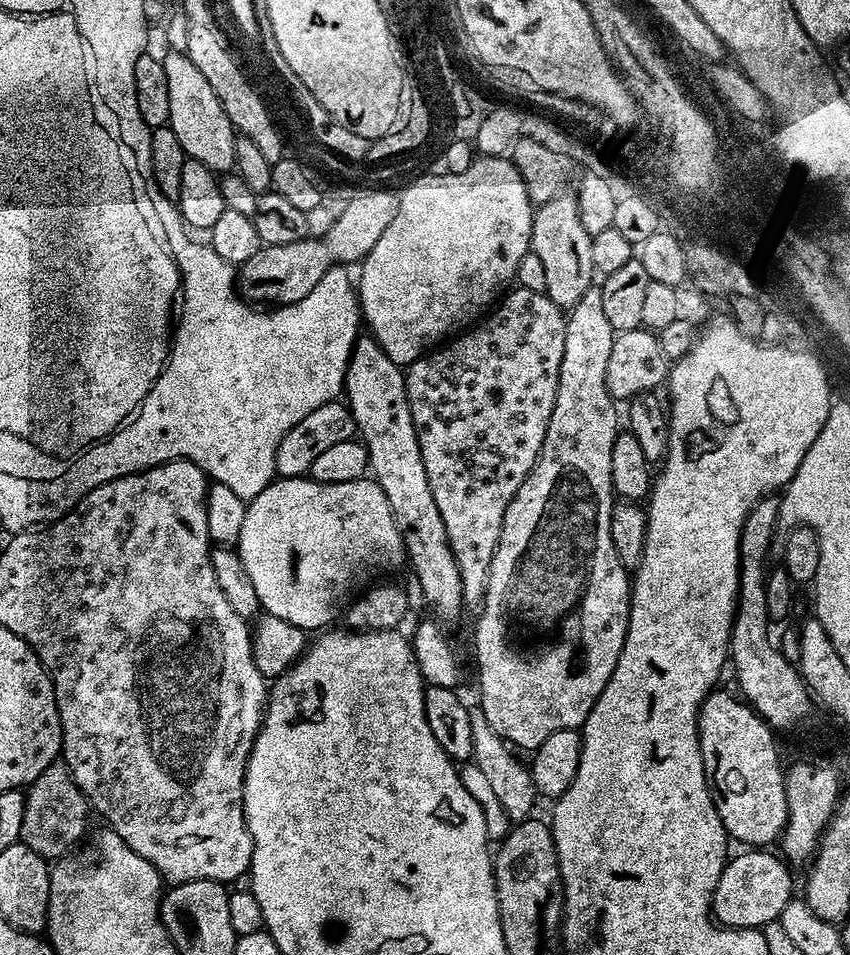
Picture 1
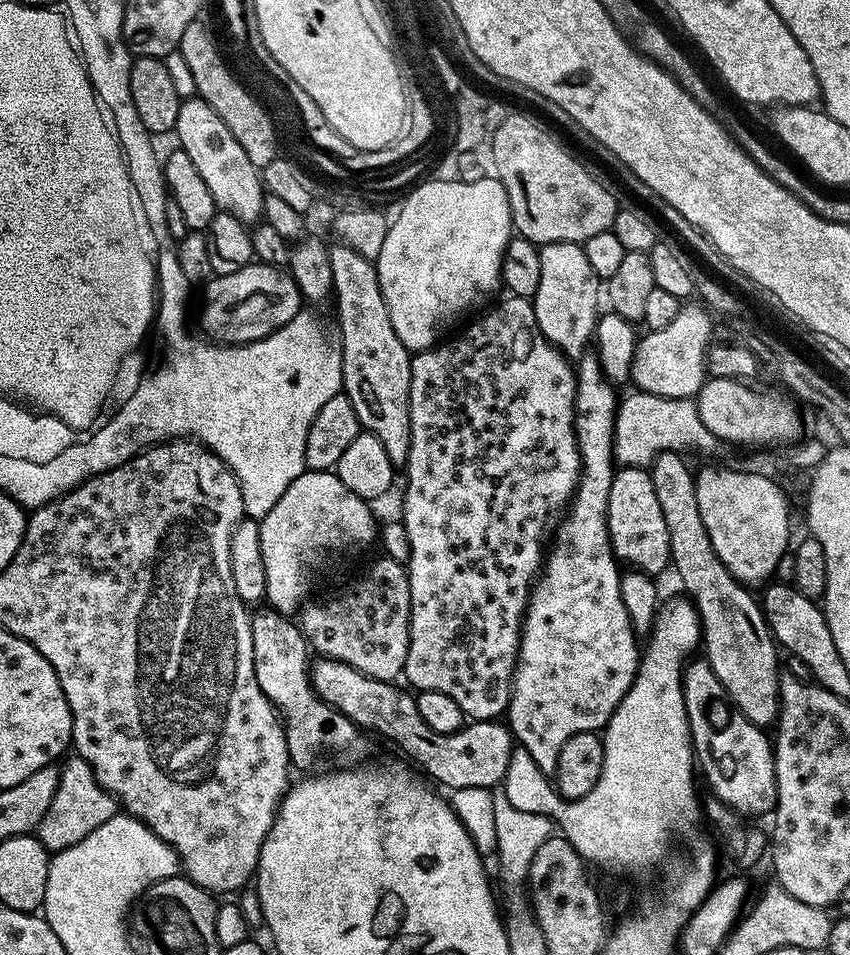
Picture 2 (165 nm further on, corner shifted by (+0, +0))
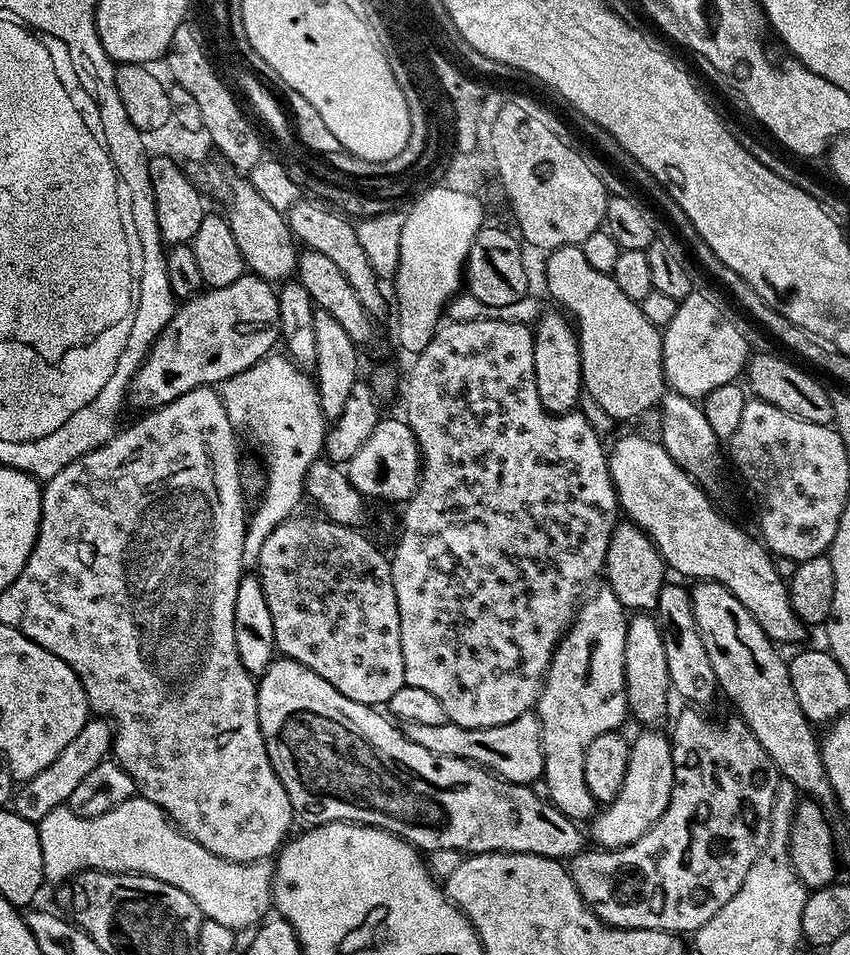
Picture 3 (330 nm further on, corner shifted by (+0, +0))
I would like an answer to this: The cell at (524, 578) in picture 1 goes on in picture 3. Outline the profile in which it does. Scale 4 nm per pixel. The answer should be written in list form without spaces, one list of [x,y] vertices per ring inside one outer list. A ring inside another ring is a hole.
[[[601,586],[592,597],[590,596],[577,607],[570,627],[560,637],[559,644],[552,652],[552,660],[548,664],[547,672],[544,673],[540,697],[536,700],[534,709],[534,715],[540,720],[544,759],[542,784],[548,787],[547,799],[558,811],[577,822],[591,821],[598,812],[596,800],[586,786],[586,750],[590,742],[598,738],[598,734],[617,731],[621,727],[620,723],[630,716],[628,695],[624,689],[629,613],[607,586]]]

